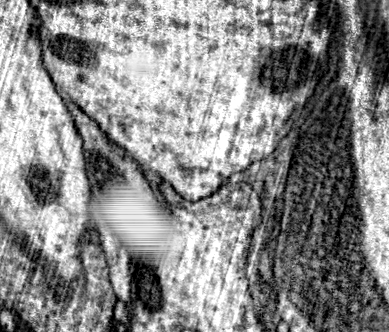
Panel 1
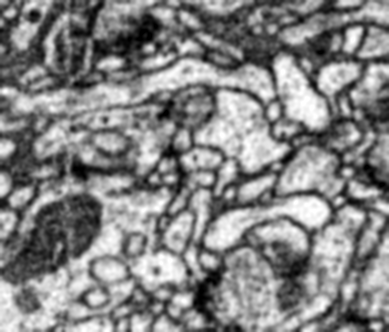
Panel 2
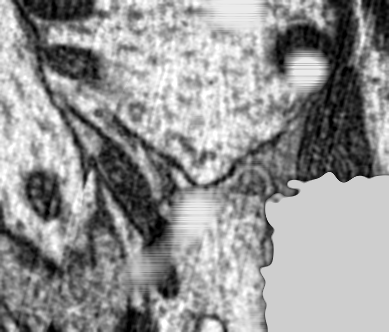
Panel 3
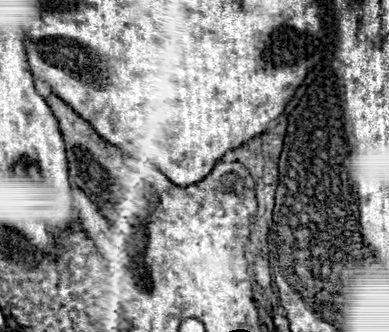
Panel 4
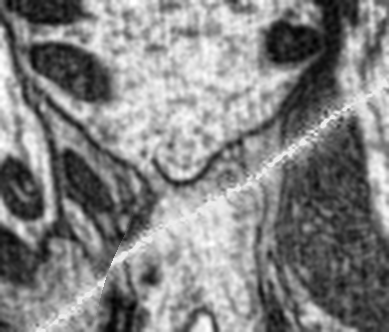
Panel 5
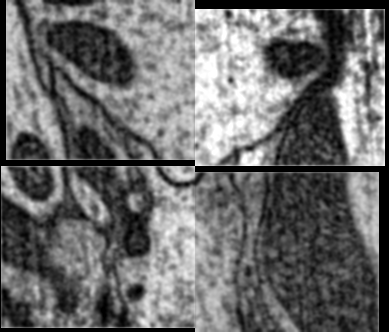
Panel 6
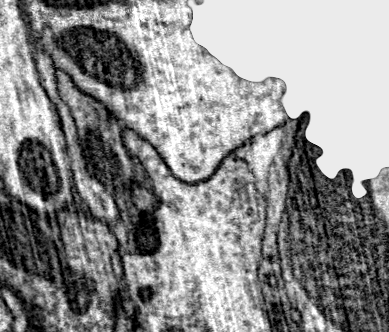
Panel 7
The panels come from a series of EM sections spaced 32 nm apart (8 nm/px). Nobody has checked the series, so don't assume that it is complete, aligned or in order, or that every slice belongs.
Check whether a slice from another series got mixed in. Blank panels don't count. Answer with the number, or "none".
2

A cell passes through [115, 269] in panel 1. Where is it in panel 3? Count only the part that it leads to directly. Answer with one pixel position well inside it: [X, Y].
[131, 239]

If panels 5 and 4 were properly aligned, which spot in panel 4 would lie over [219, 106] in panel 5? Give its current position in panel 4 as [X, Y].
[223, 108]

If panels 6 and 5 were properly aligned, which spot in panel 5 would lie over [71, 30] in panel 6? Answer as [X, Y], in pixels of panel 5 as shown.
[55, 51]

